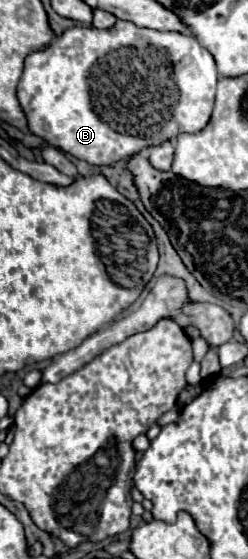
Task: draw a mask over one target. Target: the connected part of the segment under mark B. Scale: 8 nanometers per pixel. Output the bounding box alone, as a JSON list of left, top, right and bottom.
[17,19,217,167]

